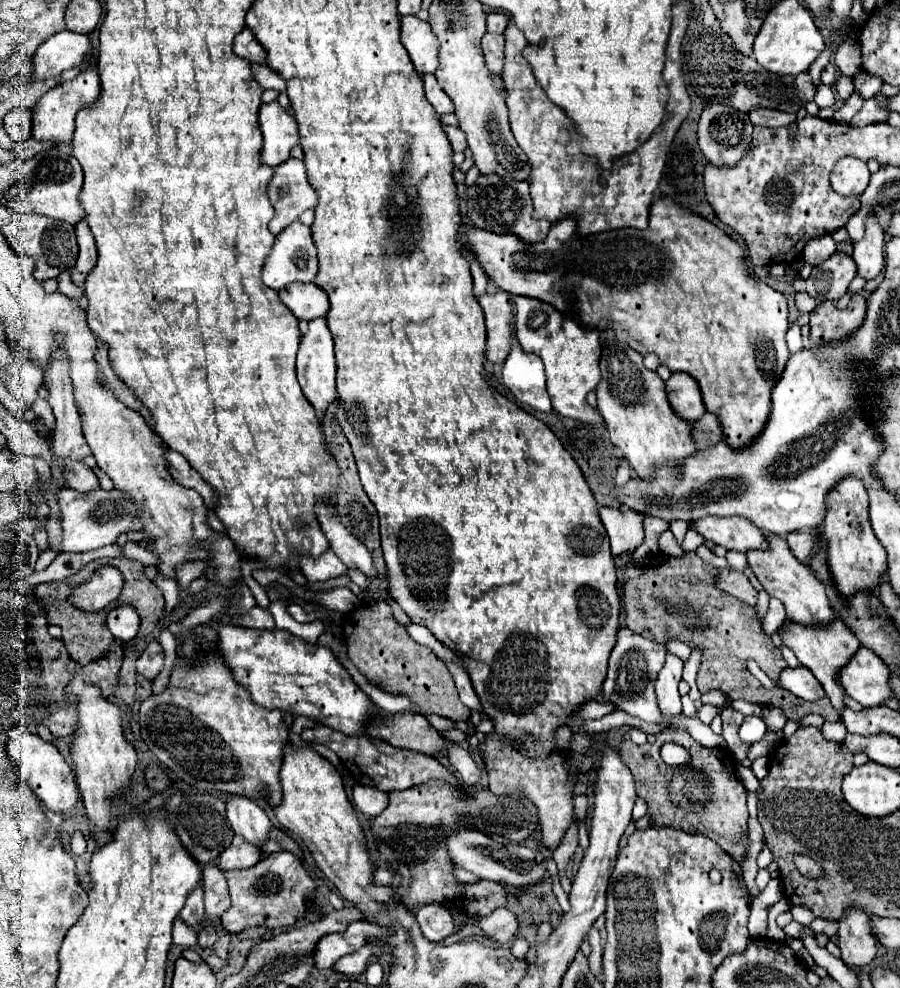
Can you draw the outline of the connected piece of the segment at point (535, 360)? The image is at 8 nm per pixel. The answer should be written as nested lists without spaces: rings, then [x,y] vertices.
[[[512,338],[512,352],[504,362],[502,370],[504,386],[522,404],[528,404],[540,412],[550,412],[550,396],[546,392],[544,364],[536,354],[526,354]]]

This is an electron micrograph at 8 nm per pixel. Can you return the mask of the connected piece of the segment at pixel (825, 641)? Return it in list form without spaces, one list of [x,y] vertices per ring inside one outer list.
[[[834,612],[834,620],[828,624],[828,626],[816,626],[816,628],[810,628],[810,626],[804,626],[804,624],[798,624],[798,622],[790,622],[788,628],[784,628],[780,632],[780,638],[782,642],[796,654],[796,658],[808,668],[812,670],[812,674],[816,676],[816,680],[822,684],[824,692],[828,694],[830,702],[834,708],[844,708],[844,690],[838,686],[836,682],[836,674],[838,670],[852,658],[852,654],[860,648],[860,640],[856,638],[856,634],[852,634],[852,630],[844,624],[844,620],[840,618],[838,612]]]

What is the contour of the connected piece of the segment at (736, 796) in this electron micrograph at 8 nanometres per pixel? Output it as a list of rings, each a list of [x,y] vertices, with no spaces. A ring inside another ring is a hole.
[[[668,728],[656,736],[654,744],[636,746],[632,740],[624,740],[620,744],[620,756],[624,758],[624,764],[630,768],[634,782],[636,782],[636,794],[648,802],[648,814],[652,814],[654,826],[672,826],[680,828],[688,834],[702,834],[712,840],[716,840],[736,862],[744,860],[746,846],[748,846],[748,808],[746,808],[746,788],[738,784],[736,764],[734,756],[726,748],[706,748],[692,740],[692,736],[686,730],[680,728]],[[666,742],[682,744],[692,754],[692,770],[704,772],[708,778],[708,792],[706,802],[686,804],[684,794],[670,794],[670,782],[678,768],[672,768],[664,764],[660,758],[660,748]]]

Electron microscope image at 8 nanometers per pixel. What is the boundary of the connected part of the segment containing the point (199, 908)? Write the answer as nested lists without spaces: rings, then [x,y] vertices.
[[[198,884],[186,900],[186,906],[180,910],[180,918],[194,930],[202,930],[200,920],[204,918],[204,888]]]

